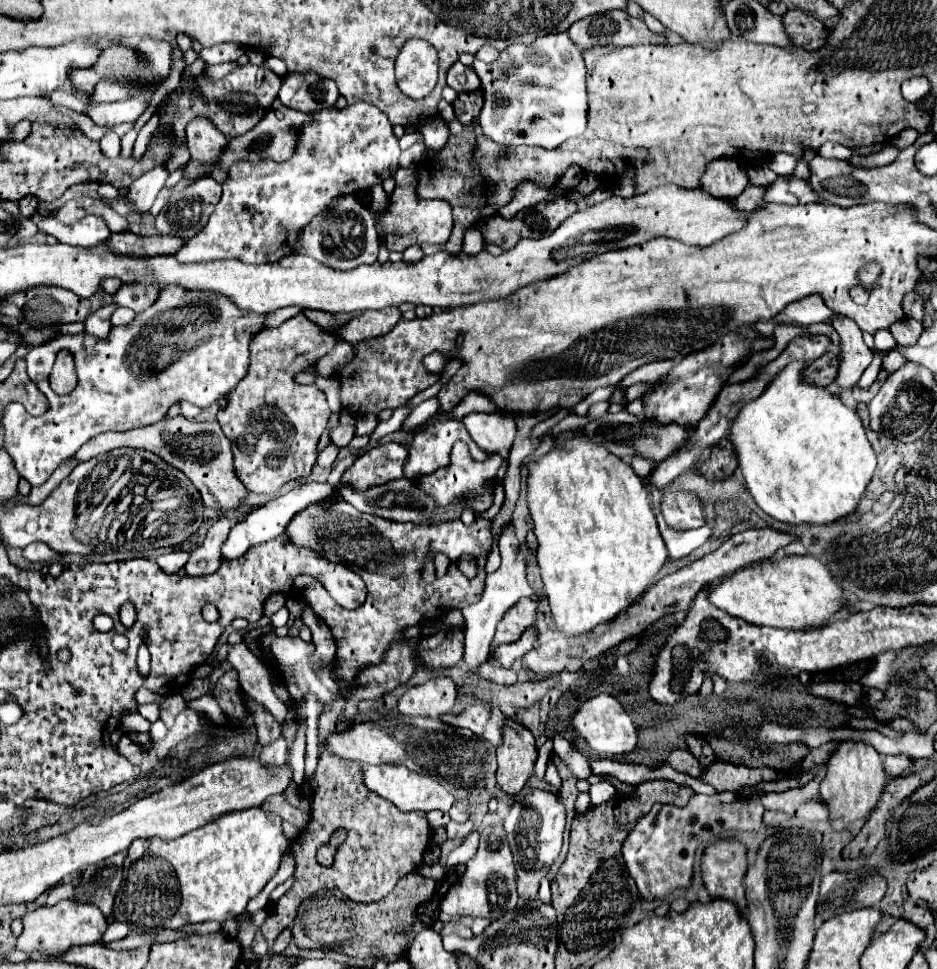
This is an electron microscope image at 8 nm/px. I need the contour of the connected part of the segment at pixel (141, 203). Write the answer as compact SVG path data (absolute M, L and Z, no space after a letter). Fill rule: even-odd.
M155 166L153 170L145 172L141 178L137 178L129 186L129 194L125 196L125 200L129 200L131 204L135 204L141 212L147 212L153 206L153 202L155 202L159 190L163 188L167 176L169 174L167 174L165 168Z

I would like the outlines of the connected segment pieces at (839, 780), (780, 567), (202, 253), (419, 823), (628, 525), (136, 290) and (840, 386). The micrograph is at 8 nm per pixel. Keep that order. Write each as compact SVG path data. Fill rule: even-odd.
M847 740L841 742L837 752L827 762L827 776L821 782L821 798L829 810L829 820L841 818L845 824L845 830L851 830L851 824L865 818L879 802L883 788L887 784L881 754L867 744L859 740Z
M787 556L781 560L767 560L759 566L735 572L721 580L709 594L709 600L751 624L809 630L825 626L841 608L847 606L843 588L829 576L827 566L813 556Z
M357 102L343 110L337 108L319 110L313 116L315 122L301 128L299 148L291 160L283 164L277 164L273 160L261 160L257 164L241 160L231 166L229 176L223 184L221 199L209 222L197 236L193 236L193 240L189 240L175 254L177 260L203 262L203 260L237 258L241 262L253 262L253 264L281 260L295 252L301 230L313 220L313 216L325 210L333 198L337 198L339 194L351 194L357 190L371 188L373 184L379 184L397 172L399 154L401 154L399 140L393 134L389 118L377 106Z
M345 718L335 724L321 722L319 726L321 754L311 780L311 820L299 834L299 838L295 838L291 844L291 852L295 858L295 884L283 898L279 898L275 910L261 926L261 934L269 944L273 944L281 930L293 926L299 904L305 898L313 896L317 890L337 888L355 902L377 902L385 898L403 876L421 866L423 852L431 842L431 828L427 824L425 812L405 814L397 810L391 802L365 788L365 782L361 778L361 766L357 762L341 760L339 756L325 752L325 740L333 732L347 728L351 720L353 718ZM337 828L345 828L349 836L347 842L339 846L333 866L327 868L317 862L315 852L321 844L329 842L333 830Z
M565 432L557 436L557 442L557 450L527 466L527 502L535 524L533 532L539 544L537 560L551 616L561 632L575 638L593 632L599 624L613 622L619 614L625 614L661 572L667 552L655 514L649 506L649 492L635 470L603 446L593 444L587 436L571 436Z
M123 284L121 290L113 296L113 302L135 312L149 308L159 296L159 290L153 284Z
M836 314L831 318L831 322L841 338L839 352L837 352L839 368L837 368L837 378L835 378L837 392L841 392L857 384L859 376L873 360L873 350L867 348L867 344L863 342L863 334L853 320Z

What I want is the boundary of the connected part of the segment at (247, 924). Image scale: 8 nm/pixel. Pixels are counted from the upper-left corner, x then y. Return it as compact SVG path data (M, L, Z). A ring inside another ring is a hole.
M243 916L241 918L241 928L239 928L239 934L237 934L237 942L243 948L249 948L251 942L253 942L255 932L257 932L257 926L253 926L253 920L249 916Z

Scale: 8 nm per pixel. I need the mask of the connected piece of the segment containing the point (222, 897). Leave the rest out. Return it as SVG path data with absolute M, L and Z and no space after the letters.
M261 808L229 812L175 840L135 840L125 858L123 882L115 898L113 918L127 924L133 932L159 932L165 928L181 928L205 920L225 922L227 918L235 918L245 910L247 902L255 898L275 876L287 846L289 840L283 836L281 818L263 812Z

